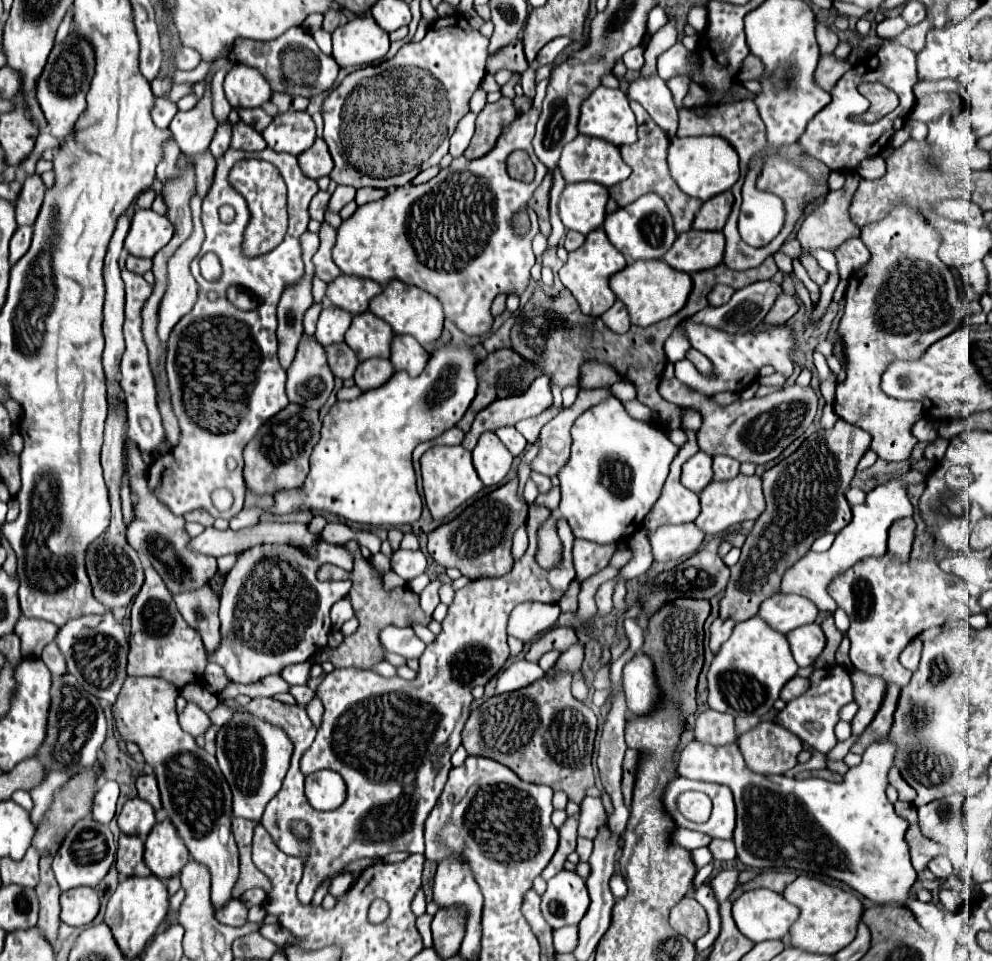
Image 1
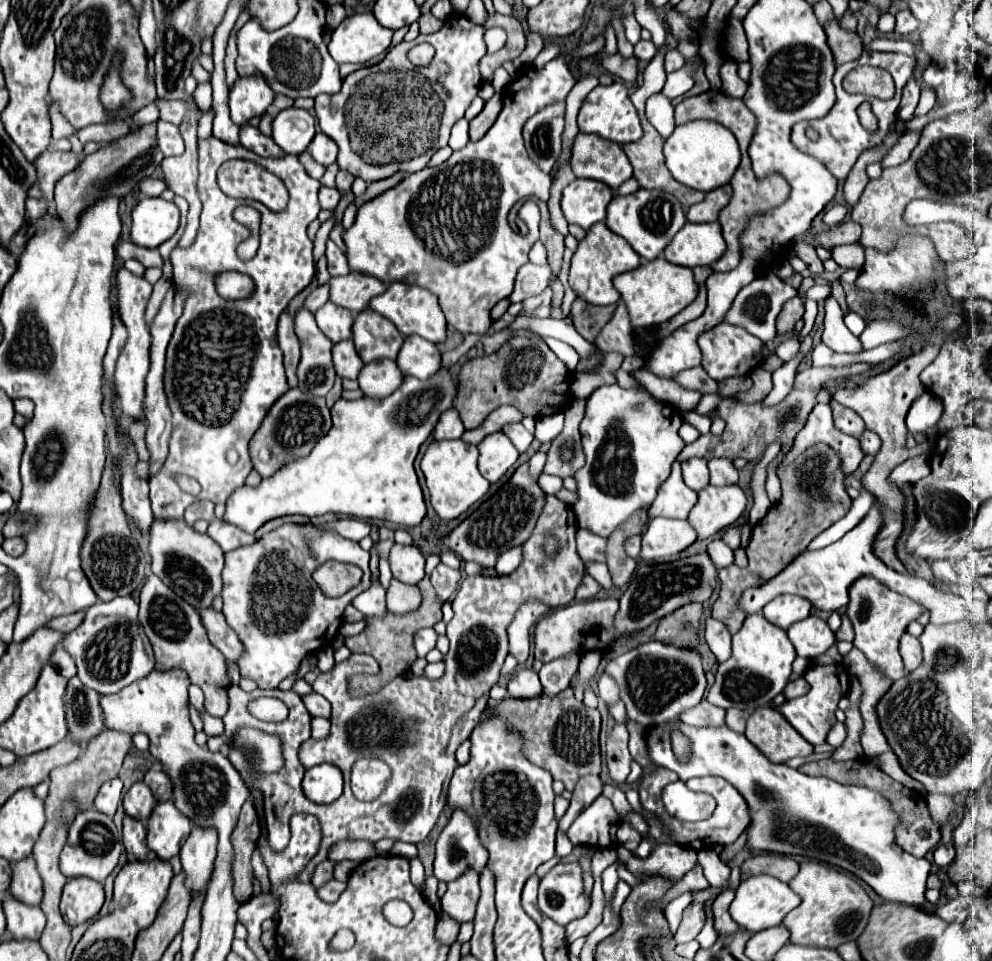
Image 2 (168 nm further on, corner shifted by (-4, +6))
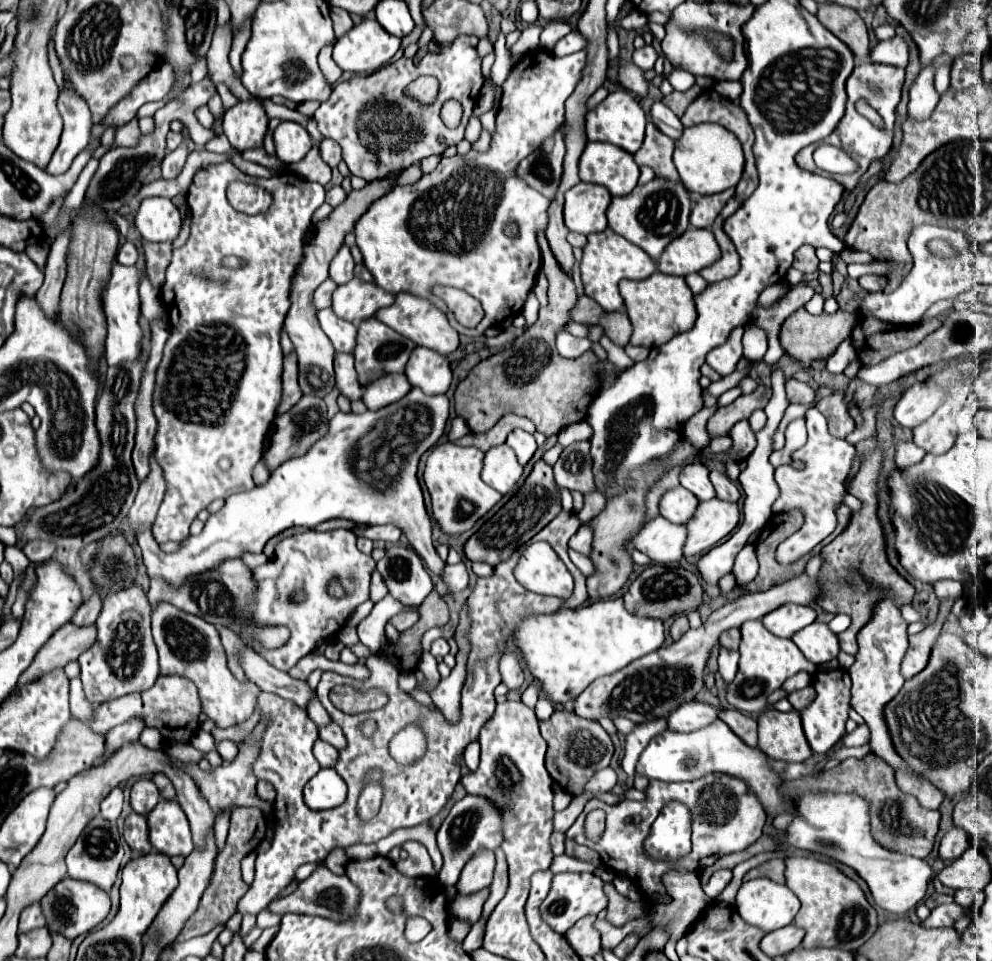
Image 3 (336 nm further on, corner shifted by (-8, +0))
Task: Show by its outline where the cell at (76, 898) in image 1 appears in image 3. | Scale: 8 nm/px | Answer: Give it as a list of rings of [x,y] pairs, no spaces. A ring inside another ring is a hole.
[[[71,877],[61,879],[39,903],[41,903],[41,909],[43,909],[47,929],[55,931],[55,933],[59,933],[59,935],[63,935],[65,939],[71,939],[71,941],[77,935],[85,935],[93,927],[97,927],[107,917],[107,913],[111,909],[109,895],[103,889],[95,887],[93,883],[77,881],[77,879],[71,879]]]

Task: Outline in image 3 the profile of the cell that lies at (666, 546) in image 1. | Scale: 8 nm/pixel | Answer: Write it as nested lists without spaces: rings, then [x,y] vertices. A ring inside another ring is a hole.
[[[663,517],[651,519],[647,527],[639,531],[633,545],[641,553],[649,555],[655,563],[673,563],[683,557],[681,549],[685,543],[685,525],[675,525]]]

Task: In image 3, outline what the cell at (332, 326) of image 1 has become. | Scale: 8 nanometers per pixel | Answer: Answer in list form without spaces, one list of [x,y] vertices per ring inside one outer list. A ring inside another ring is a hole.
[[[321,309],[317,313],[319,323],[323,333],[331,339],[333,347],[337,353],[353,353],[355,349],[355,337],[357,337],[357,327],[345,319],[339,319],[333,309]]]

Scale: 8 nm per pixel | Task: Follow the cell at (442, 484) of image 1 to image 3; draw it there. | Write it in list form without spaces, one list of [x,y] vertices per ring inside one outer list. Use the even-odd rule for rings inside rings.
[[[443,443],[433,447],[425,465],[425,485],[431,495],[431,511],[439,529],[447,535],[459,535],[469,531],[495,503],[503,497],[499,491],[483,483],[483,451],[475,447],[459,447],[455,443]]]

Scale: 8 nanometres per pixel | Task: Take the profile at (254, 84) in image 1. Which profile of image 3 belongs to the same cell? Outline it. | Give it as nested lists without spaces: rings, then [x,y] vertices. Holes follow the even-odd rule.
[[[257,99],[239,101],[223,115],[223,133],[237,151],[247,151],[263,145],[267,133],[267,115]]]

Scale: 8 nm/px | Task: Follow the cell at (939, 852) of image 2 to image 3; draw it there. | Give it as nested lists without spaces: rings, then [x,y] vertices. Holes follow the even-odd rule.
[[[953,825],[953,827],[945,833],[945,837],[941,839],[939,855],[941,855],[941,859],[953,861],[953,859],[959,859],[959,857],[969,849],[969,847],[971,847],[969,835],[967,835],[961,827]]]

